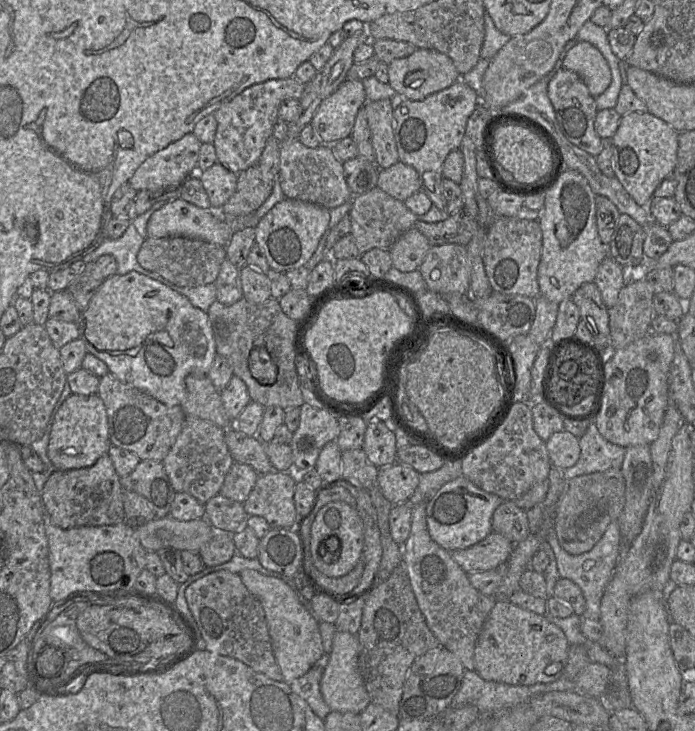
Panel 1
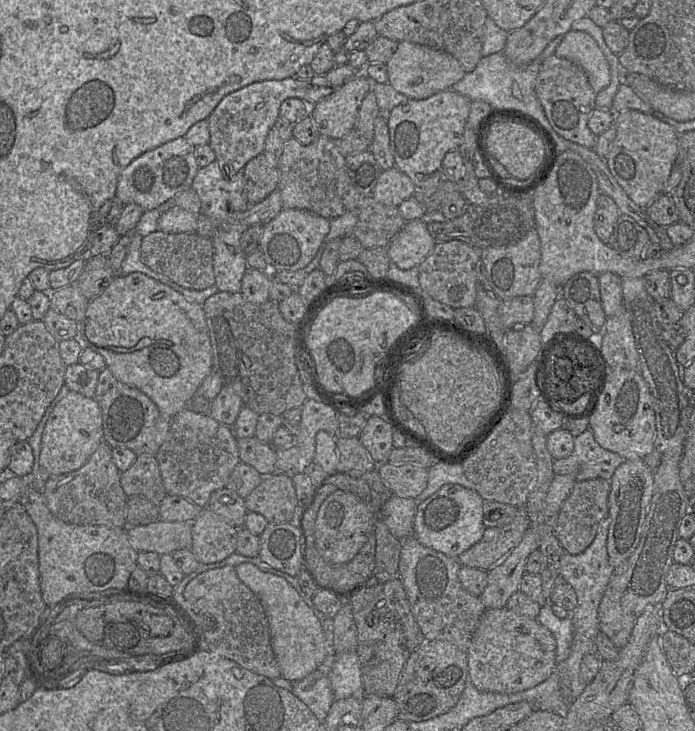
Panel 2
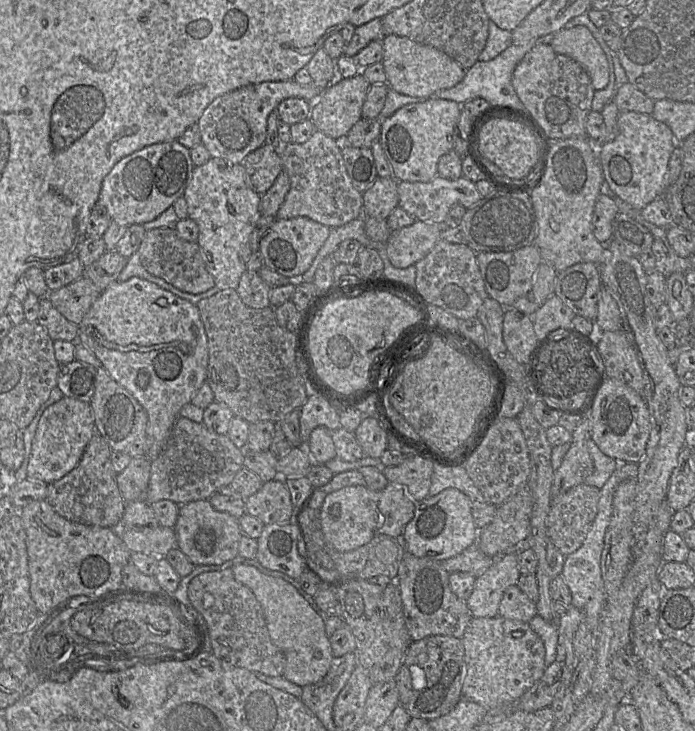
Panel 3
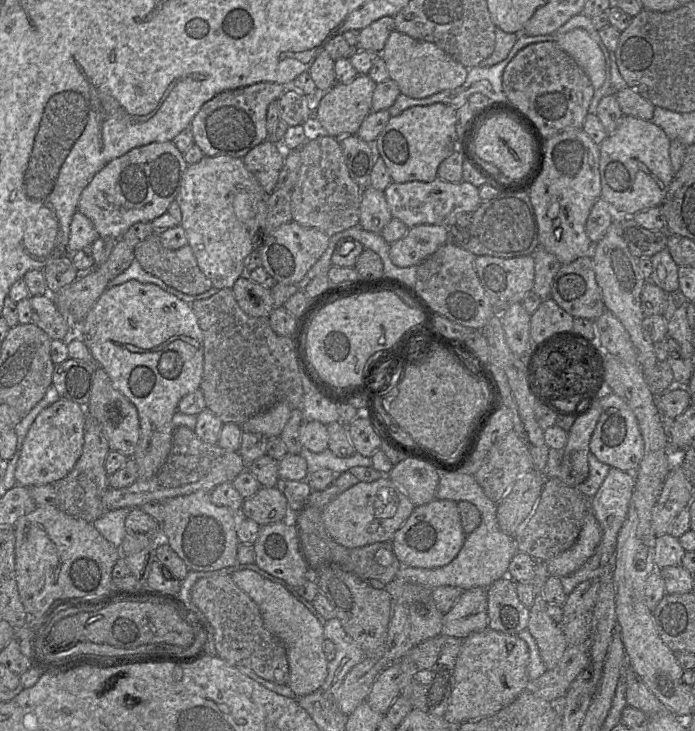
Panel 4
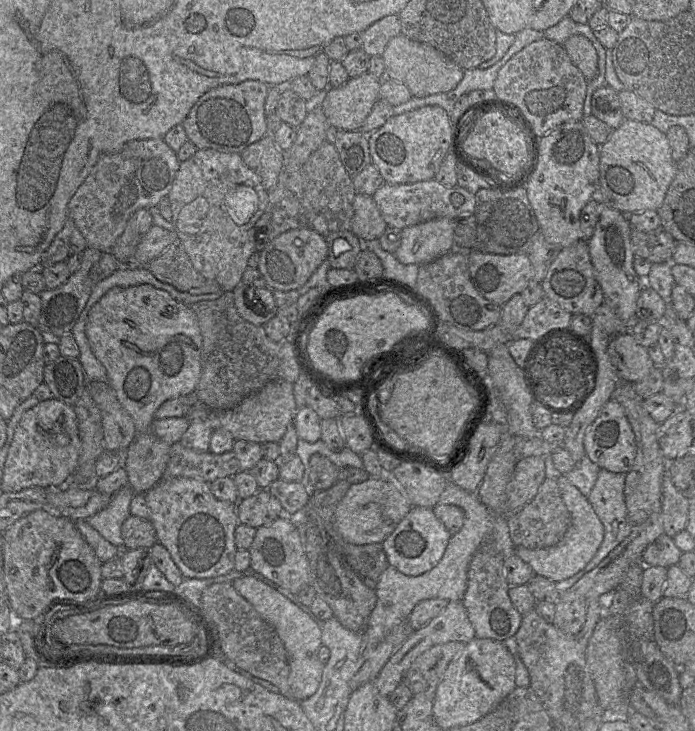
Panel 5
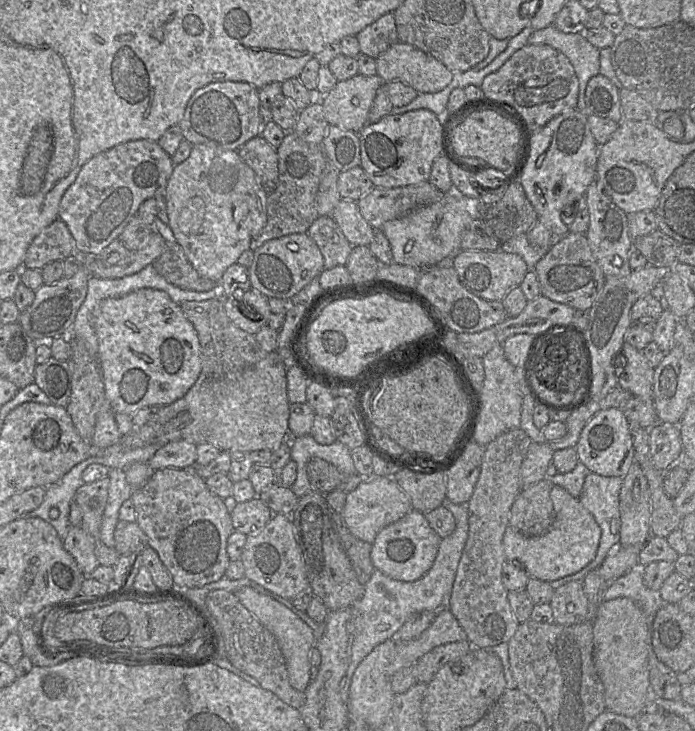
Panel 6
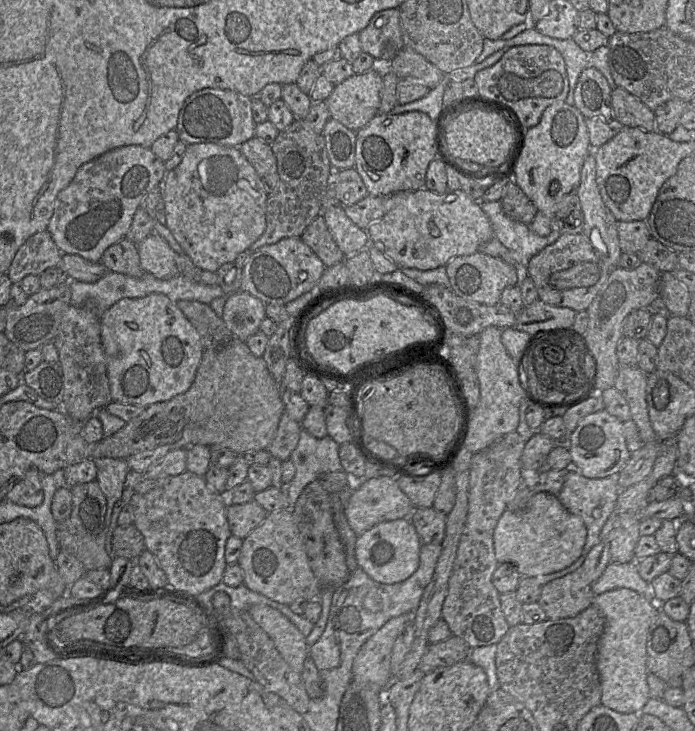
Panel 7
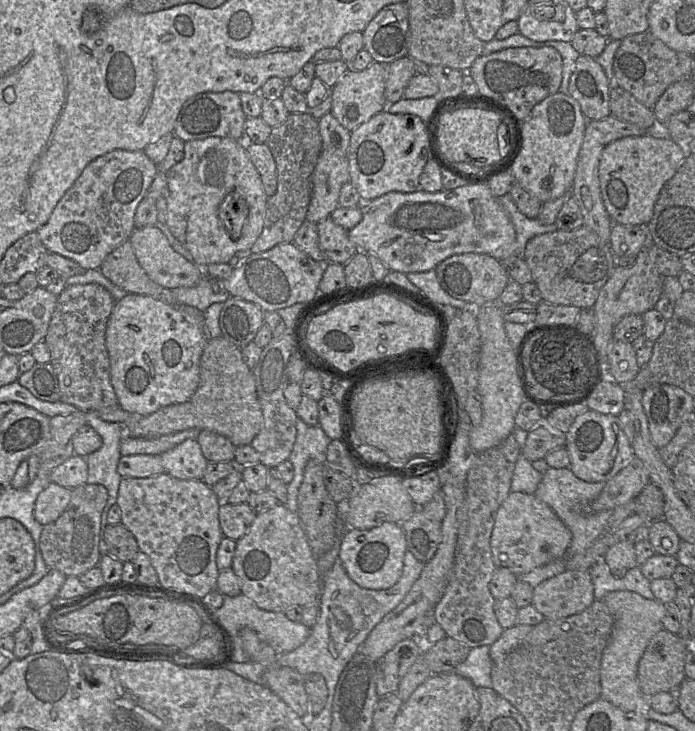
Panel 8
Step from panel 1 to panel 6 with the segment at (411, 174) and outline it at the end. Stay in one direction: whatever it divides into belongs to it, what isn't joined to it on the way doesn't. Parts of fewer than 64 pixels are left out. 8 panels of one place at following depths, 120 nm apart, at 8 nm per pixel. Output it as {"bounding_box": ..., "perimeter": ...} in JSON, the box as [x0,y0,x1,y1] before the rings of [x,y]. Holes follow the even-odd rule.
{"bounding_box":[332,199,376,247],"perimeter":[[[341,199],[332,218],[353,247],[369,246],[373,240],[376,230],[361,215],[357,201]]]}

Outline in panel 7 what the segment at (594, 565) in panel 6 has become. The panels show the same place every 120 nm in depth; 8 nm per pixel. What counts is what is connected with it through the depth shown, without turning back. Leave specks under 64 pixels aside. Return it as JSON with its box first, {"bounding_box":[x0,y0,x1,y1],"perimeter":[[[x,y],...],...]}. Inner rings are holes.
{"bounding_box":[535,469,623,586],"perimeter":[[[576,469],[566,470],[568,470],[568,473],[557,498],[567,511],[579,516],[583,520],[587,529],[587,538],[580,557],[573,564],[561,571],[535,577],[536,584],[540,586],[544,586],[555,579],[573,573],[582,566],[588,553],[599,542],[601,530],[613,512],[620,492],[623,491],[618,485],[618,474],[605,478],[586,478]]]}

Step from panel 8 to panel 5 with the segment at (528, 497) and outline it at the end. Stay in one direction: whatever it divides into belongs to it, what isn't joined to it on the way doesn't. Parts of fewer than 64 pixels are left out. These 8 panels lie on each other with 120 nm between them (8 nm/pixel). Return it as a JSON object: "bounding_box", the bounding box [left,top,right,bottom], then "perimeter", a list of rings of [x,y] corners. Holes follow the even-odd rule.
{"bounding_box":[514,475,604,582],"perimeter":[[[564,475],[557,479],[557,484],[571,516],[571,525],[564,538],[553,547],[543,549],[516,547],[514,553],[531,566],[535,575],[545,577],[553,582],[568,579],[584,569],[597,553],[604,539],[604,526],[588,499]]]}

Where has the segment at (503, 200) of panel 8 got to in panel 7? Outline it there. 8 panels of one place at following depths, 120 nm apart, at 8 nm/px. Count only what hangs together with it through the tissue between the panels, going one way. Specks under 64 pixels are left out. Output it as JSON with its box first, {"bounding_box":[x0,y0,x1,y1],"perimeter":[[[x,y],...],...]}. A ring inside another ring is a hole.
{"bounding_box":[480,201,561,286],"perimeter":[[[500,201],[480,202],[483,212],[488,217],[494,235],[513,255],[517,262],[518,286],[527,275],[527,263],[546,246],[553,244],[561,235],[553,229],[548,236],[538,236],[528,225],[509,218],[502,209]]]}

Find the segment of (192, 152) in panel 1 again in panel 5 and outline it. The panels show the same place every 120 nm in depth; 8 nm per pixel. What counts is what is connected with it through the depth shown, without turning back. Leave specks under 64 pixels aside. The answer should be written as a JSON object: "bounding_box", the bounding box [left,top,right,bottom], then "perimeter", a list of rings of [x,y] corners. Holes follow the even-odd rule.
{"bounding_box":[67,139,179,252],"perimeter":[[[163,139],[135,140],[116,151],[104,153],[100,155],[85,180],[69,200],[67,218],[73,220],[85,238],[87,247],[101,252],[110,251],[126,227],[132,225],[132,220],[139,210],[157,208],[162,199],[168,198],[179,166],[177,153]]]}

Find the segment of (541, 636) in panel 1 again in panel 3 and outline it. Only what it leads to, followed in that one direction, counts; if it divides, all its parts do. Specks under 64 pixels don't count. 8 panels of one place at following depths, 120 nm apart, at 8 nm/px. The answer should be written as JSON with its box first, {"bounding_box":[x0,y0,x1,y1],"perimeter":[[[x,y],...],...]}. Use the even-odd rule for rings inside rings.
{"bounding_box":[462,616,545,711],"perimeter":[[[501,616],[472,618],[462,637],[466,674],[462,685],[462,699],[475,702],[487,711],[519,699],[544,674],[545,646],[529,623]]]}

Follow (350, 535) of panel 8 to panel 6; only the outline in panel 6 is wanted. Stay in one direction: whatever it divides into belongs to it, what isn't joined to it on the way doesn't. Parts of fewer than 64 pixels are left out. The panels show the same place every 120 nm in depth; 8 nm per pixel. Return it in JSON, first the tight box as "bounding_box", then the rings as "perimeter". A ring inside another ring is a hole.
{"bounding_box":[371,509,442,581],"perimeter":[[[412,509],[377,534],[372,543],[371,560],[375,570],[394,580],[416,581],[432,567],[441,540],[442,538],[429,525],[424,513]]]}

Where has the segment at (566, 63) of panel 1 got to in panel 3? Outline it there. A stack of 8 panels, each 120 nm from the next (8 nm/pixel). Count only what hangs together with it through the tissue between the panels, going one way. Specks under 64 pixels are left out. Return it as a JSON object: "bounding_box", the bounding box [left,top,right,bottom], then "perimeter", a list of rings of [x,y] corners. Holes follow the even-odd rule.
{"bounding_box":[553,26,609,90],"perimeter":[[[585,26],[563,28],[554,34],[553,50],[570,57],[588,73],[595,90],[604,89],[609,82],[609,67],[605,53]]]}

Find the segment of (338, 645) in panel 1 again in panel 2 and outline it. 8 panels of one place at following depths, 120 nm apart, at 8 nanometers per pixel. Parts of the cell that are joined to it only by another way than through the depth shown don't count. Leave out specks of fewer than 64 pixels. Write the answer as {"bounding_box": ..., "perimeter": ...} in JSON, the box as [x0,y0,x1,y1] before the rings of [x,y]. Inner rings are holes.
{"bounding_box":[330,651,366,700],"perimeter":[[[357,651],[335,654],[330,672],[330,683],[335,700],[366,695]]]}

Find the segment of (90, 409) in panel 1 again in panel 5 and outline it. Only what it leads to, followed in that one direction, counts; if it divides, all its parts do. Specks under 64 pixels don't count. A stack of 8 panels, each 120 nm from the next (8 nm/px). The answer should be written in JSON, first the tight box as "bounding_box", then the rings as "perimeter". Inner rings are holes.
{"bounding_box":[2,399,81,492],"perimeter":[[[58,399],[44,400],[26,410],[18,422],[3,468],[2,492],[28,487],[61,485],[74,471],[81,450],[73,406]]]}

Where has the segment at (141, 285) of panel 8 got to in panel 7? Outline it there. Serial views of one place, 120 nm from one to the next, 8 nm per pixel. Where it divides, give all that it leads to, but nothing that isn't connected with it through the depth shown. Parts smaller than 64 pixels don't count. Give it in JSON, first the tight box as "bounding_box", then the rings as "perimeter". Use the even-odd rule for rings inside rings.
{"bounding_box":[100,238,145,278],"perimeter":[[[124,238],[108,247],[100,259],[108,271],[139,278],[145,272],[140,265],[137,244]]]}

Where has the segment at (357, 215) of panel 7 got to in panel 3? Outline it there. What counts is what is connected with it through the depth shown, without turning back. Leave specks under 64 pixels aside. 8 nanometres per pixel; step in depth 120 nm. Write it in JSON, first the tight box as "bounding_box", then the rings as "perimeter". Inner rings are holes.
{"bounding_box":[397,175,482,223],"perimeter":[[[436,175],[429,182],[398,181],[397,192],[399,197],[398,206],[416,220],[430,223],[444,222],[453,205],[462,205],[468,209],[482,199],[476,183],[464,176],[457,180],[449,180]]]}

